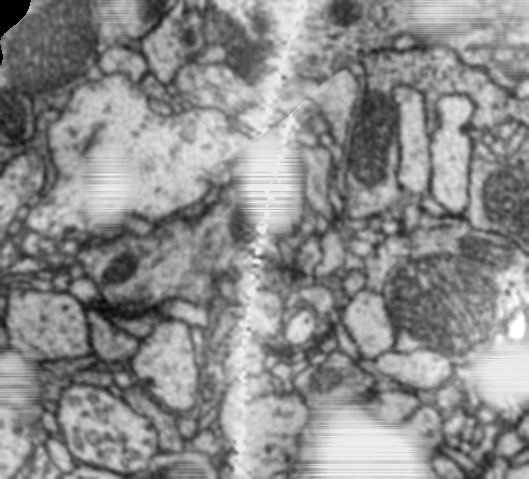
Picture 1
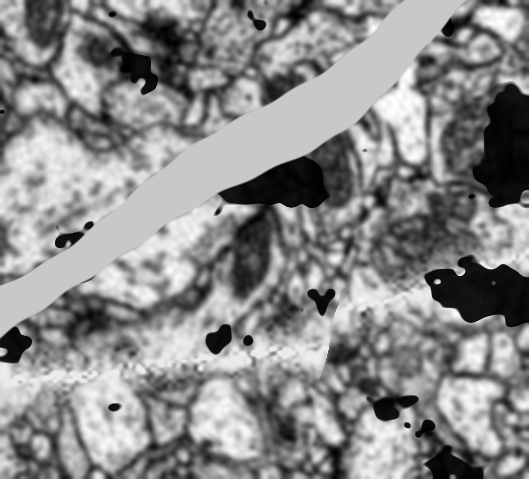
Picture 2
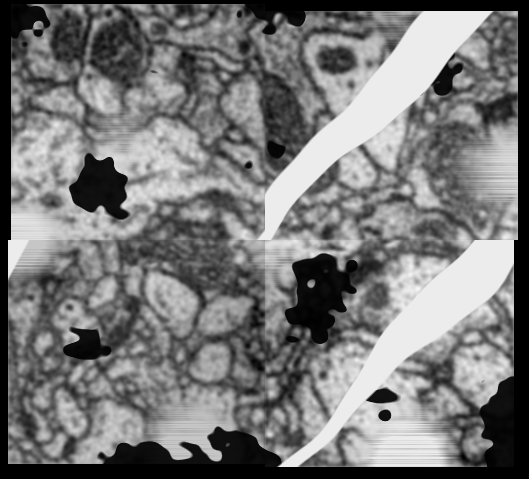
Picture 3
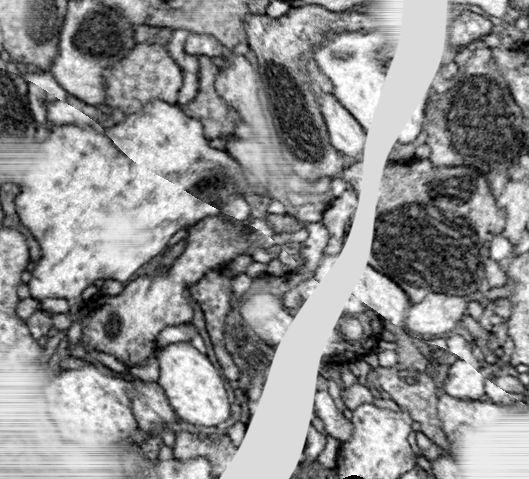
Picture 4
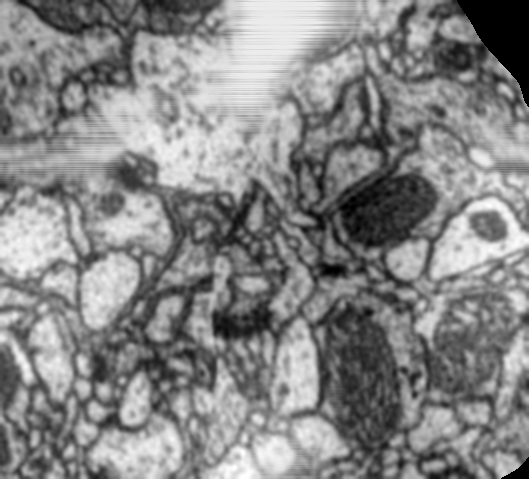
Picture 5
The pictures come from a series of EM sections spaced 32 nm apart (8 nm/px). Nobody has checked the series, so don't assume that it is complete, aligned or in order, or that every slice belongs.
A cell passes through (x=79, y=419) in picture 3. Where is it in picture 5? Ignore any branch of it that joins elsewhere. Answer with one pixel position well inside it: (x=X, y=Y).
(x=135, y=410)

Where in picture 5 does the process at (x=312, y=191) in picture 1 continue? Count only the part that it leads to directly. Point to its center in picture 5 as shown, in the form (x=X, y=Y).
(x=310, y=195)

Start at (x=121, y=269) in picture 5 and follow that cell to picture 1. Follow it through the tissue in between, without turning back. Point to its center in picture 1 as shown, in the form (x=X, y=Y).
(x=166, y=366)

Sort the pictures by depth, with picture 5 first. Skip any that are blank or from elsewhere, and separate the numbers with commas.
5, 3, 4, 2, 1

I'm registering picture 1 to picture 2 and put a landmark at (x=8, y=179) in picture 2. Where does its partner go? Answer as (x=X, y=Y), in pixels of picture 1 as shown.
(x=75, y=118)

